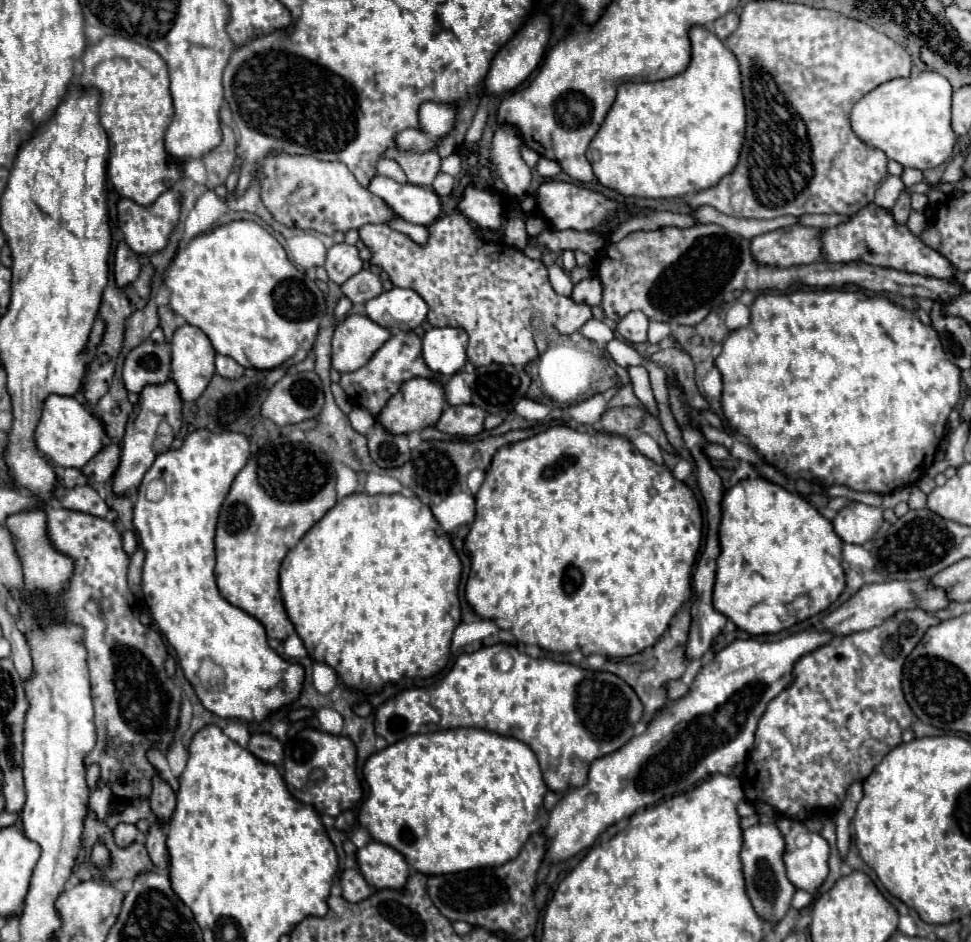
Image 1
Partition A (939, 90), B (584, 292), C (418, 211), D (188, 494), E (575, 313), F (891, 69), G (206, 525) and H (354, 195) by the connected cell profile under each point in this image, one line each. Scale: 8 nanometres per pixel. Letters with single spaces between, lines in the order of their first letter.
A
B
C
D G
E
F
H

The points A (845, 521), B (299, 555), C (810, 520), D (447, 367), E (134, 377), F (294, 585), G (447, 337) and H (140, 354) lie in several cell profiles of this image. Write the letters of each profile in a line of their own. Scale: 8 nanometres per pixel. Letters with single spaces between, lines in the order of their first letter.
A
B F
C
D G
E H

